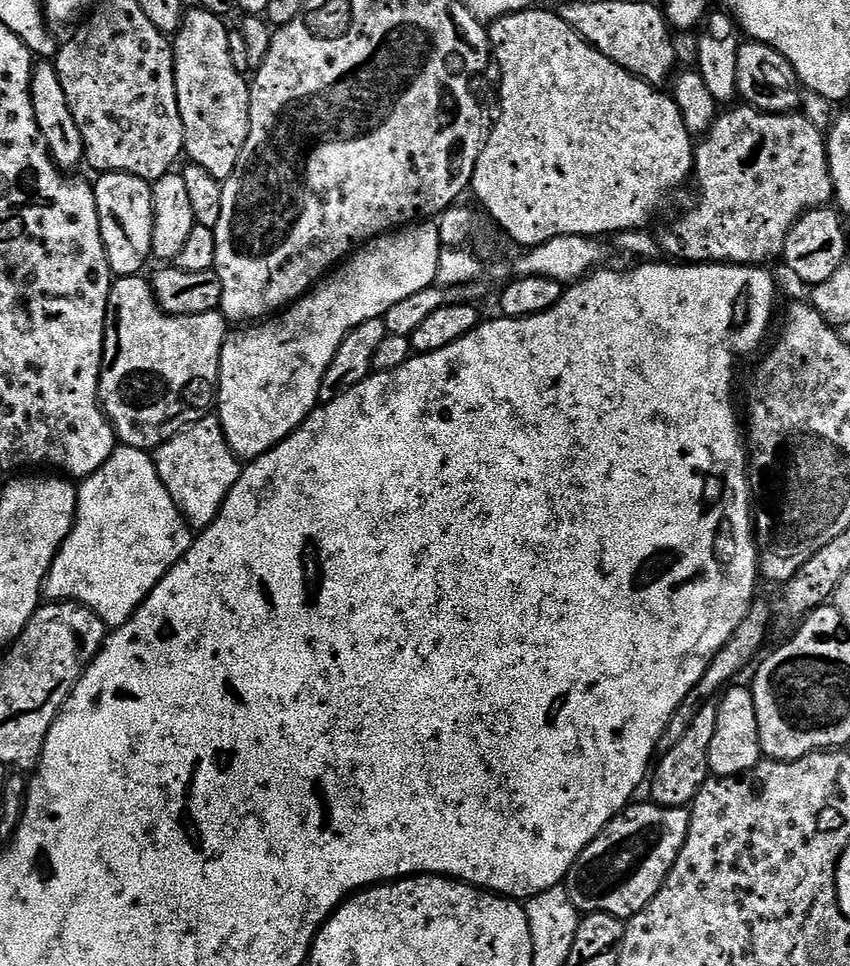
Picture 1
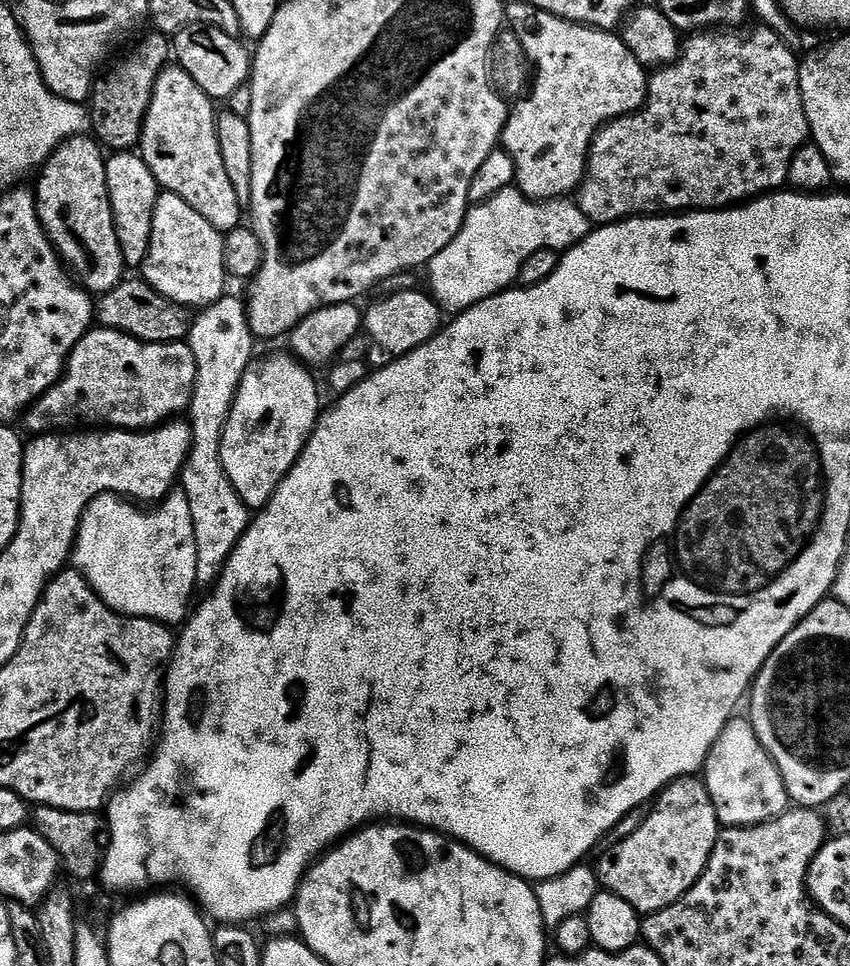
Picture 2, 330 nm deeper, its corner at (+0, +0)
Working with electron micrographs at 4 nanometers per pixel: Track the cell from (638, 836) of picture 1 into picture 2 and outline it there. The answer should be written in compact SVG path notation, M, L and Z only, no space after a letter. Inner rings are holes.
M685 778L682 780L676 780L675 783L668 785L663 792L660 793L658 799L655 801L654 807L657 808L657 812L652 812L620 845L616 848L616 853L608 860L608 865L605 866L604 872L602 868L602 884L607 891L618 894L622 898L626 898L628 902L642 914L651 914L653 912L660 912L666 906L671 904L677 904L685 894L691 890L697 882L700 881L700 875L708 869L708 860L712 857L712 851L716 846L716 839L720 837L722 831L722 825L718 814L716 813L716 807L714 802L710 798L708 793L708 787L705 786L703 779L700 778Z

